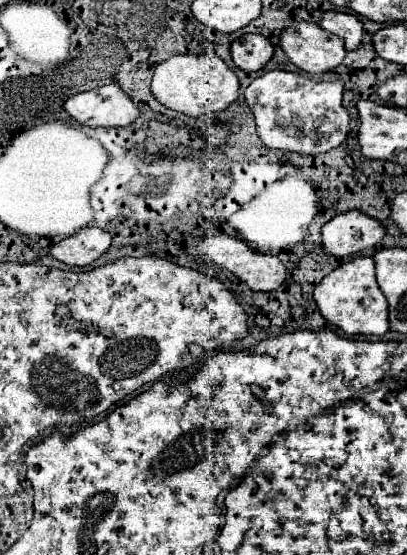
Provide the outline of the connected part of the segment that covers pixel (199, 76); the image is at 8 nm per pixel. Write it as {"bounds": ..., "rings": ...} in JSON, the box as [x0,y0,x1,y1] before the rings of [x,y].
{"bounds":[152,53,240,117],"rings":[[[216,53],[174,55],[156,65],[152,77],[152,95],[168,109],[190,117],[228,109],[228,105],[238,99],[238,87],[240,83],[236,73]]]}

